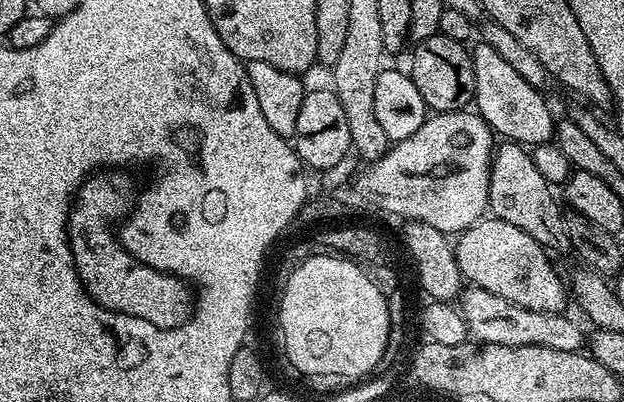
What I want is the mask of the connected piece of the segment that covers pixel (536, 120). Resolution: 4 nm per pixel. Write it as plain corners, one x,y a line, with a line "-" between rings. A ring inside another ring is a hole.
479,42
478,48
473,48
474,103
477,114
490,126
491,132
503,140
533,145
548,143
556,135
556,115
550,112
546,104
545,94
524,81
511,65
503,60
500,53
490,48
486,43

